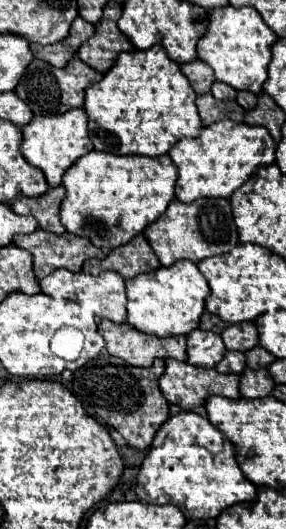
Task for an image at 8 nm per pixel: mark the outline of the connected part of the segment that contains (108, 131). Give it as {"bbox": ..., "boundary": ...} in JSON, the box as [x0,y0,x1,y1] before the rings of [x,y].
{"bbox":[84,44,202,156],"boundary":[[[160,44],[148,50],[118,54],[104,78],[86,88],[84,110],[88,114],[88,136],[94,150],[110,154],[162,156],[182,136],[198,134],[202,128],[196,104],[196,92],[182,76]]]}

